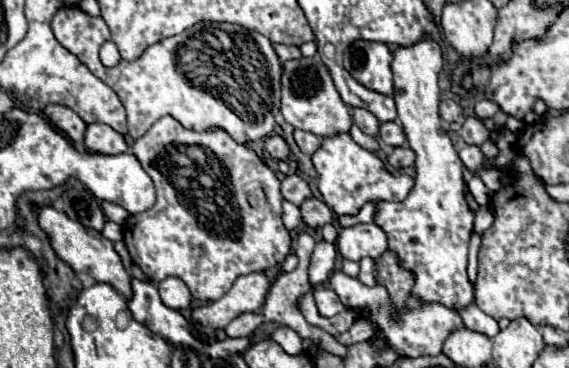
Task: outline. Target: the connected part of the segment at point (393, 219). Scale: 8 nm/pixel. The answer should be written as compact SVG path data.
M423 38L413 46L399 46L393 52L393 98L409 148L417 154L417 176L411 194L403 202L375 202L375 224L387 234L389 248L395 252L399 266L415 274L411 296L421 302L439 302L459 310L473 302L473 286L467 280L467 248L473 232L473 212L469 212L465 202L463 164L439 116L441 90L437 80L441 66L441 48L431 38Z

